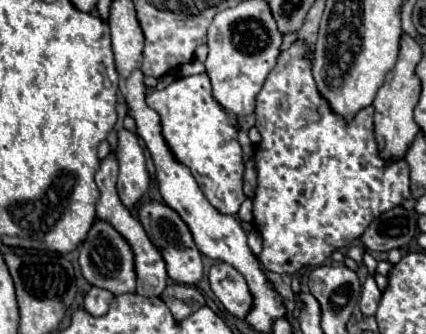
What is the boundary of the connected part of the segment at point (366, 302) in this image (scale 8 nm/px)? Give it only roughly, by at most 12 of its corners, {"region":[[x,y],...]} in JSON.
{"region":[[375,279],[365,281],[361,293],[363,315],[373,315],[377,311],[377,301],[381,291]]}

